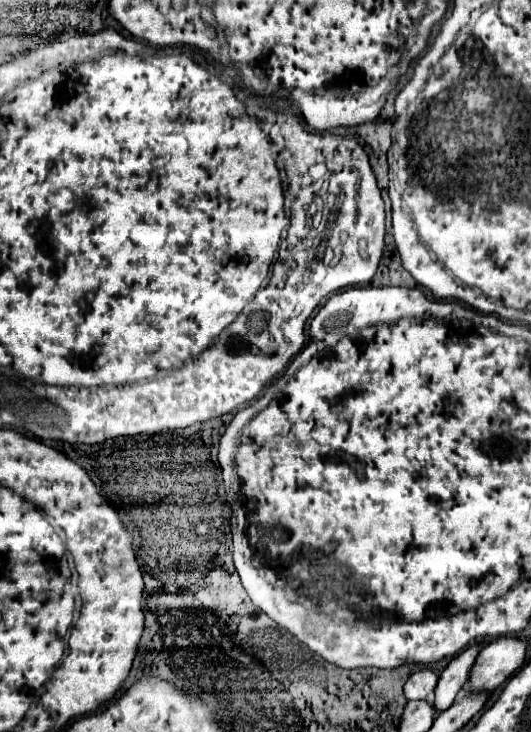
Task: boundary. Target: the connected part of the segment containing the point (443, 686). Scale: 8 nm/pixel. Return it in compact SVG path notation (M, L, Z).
M482 644L468 646L462 654L458 654L440 674L438 686L436 686L436 698L434 698L434 708L436 710L446 710L452 706L456 696L466 684L466 678L470 678L470 666L474 666L474 658L482 650Z

